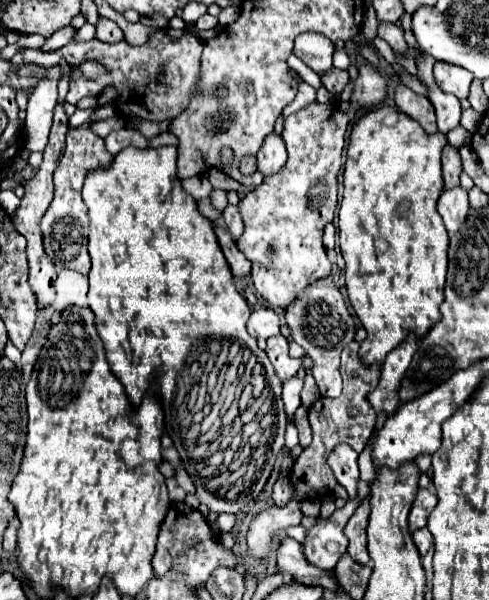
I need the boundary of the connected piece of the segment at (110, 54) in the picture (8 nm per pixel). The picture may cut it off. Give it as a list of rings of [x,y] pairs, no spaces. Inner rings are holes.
[[[159,29],[155,35],[149,37],[145,45],[133,47],[127,41],[121,43],[105,43],[99,39],[91,39],[87,43],[69,43],[65,47],[53,52],[44,52],[40,49],[27,49],[24,63],[37,63],[41,67],[51,67],[58,63],[58,59],[67,59],[69,65],[73,65],[73,77],[67,93],[67,103],[77,103],[79,97],[87,95],[99,95],[105,85],[113,85],[119,91],[119,97],[115,99],[115,107],[121,113],[121,107],[125,113],[131,113],[135,117],[141,117],[145,121],[165,121],[171,117],[177,117],[189,107],[191,93],[197,91],[197,79],[201,73],[201,49],[203,41],[195,37],[189,31],[175,31],[175,29]],[[85,57],[97,57],[97,61],[105,61],[109,65],[109,77],[101,77],[101,81],[89,81],[87,77],[81,77],[77,73],[77,65],[85,61]],[[159,67],[165,71],[165,85],[159,83],[157,73]]]

